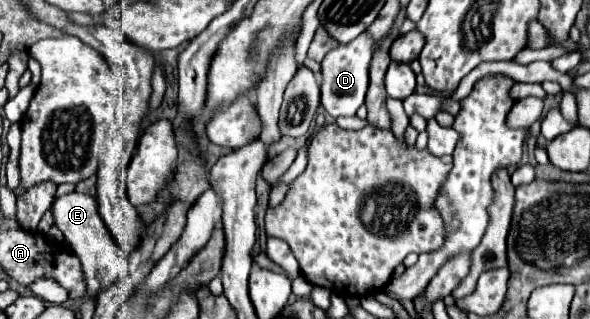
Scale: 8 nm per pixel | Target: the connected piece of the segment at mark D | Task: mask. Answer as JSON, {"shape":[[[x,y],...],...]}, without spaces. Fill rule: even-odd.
{"shape":[[[362,32],[358,38],[354,38],[348,44],[340,44],[338,48],[330,50],[322,60],[322,108],[332,114],[356,114],[356,110],[364,104],[364,96],[368,90],[368,68],[374,52],[374,40],[368,32]]]}

